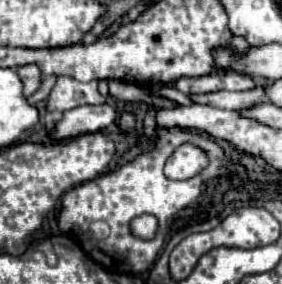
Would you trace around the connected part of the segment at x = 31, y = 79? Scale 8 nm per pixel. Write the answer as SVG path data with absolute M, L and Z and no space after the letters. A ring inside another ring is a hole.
M34 64L22 66L22 68L18 68L18 76L20 76L22 84L24 84L24 96L26 98L32 96L40 86L40 70L38 70L38 66L34 66Z

